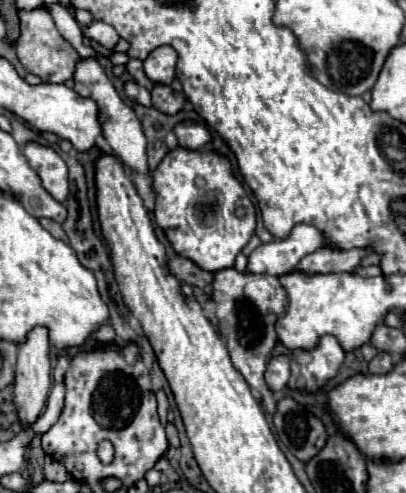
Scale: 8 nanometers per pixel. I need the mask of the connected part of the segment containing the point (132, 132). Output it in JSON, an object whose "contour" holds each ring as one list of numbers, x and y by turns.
{"contour":[[79,57,75,63,75,73,73,73,73,81,75,81,75,91,83,97,89,97,97,103,99,107,99,121,101,121,101,129,103,129,103,137,107,139,107,143,111,145,111,149,117,153,117,157,125,163,125,167,129,167,135,173,149,173,147,167,147,139,143,135,141,129,141,121,137,119,135,111,123,103,123,99,119,97,119,93,115,91,111,79,107,77,105,69,99,65,99,61,95,57]]}

